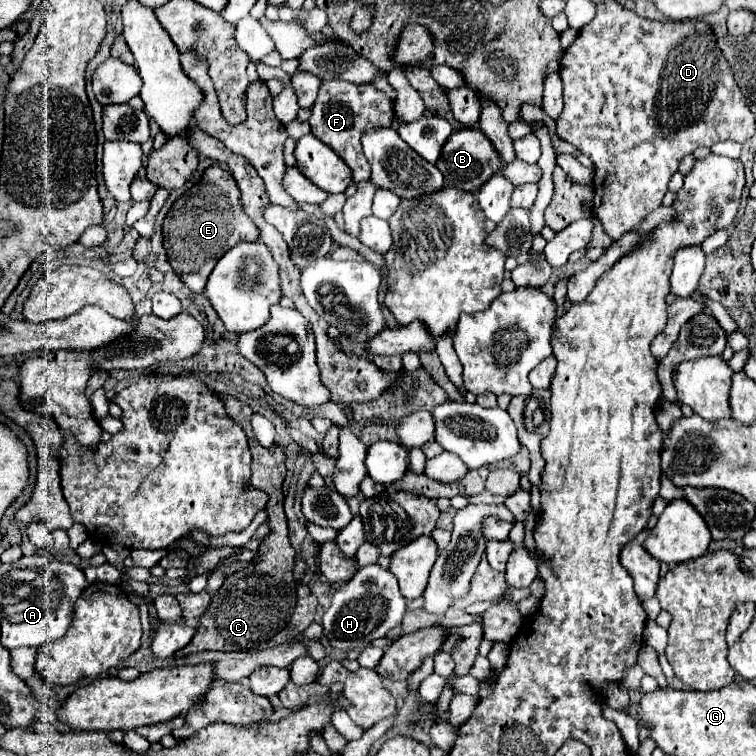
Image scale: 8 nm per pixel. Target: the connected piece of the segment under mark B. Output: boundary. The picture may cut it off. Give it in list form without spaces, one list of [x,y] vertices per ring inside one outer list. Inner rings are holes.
[[[460,128],[452,132],[446,140],[446,146],[442,148],[440,160],[436,160],[436,168],[444,174],[446,186],[454,186],[468,192],[478,192],[490,176],[500,172],[500,164],[502,162],[496,156],[490,140],[486,140],[482,130],[478,128]]]

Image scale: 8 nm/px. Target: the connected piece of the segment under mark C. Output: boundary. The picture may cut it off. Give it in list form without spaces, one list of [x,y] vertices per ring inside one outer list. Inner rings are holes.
[[[248,432],[248,442],[252,450],[250,484],[268,494],[266,514],[268,514],[270,532],[262,540],[252,564],[228,576],[222,588],[218,590],[218,594],[212,596],[210,606],[200,618],[200,626],[194,638],[190,640],[190,644],[186,644],[186,648],[176,652],[176,658],[188,656],[200,650],[254,650],[260,644],[274,638],[280,630],[284,630],[296,608],[296,584],[292,574],[294,548],[290,546],[290,540],[288,540],[286,516],[282,508],[282,502],[284,502],[282,482],[286,476],[286,466],[284,466],[286,456],[278,446],[276,450],[264,450],[252,432]]]

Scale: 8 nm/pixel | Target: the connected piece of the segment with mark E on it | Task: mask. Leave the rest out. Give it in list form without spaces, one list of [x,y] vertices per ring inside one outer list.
[[[212,164],[204,170],[200,180],[172,204],[162,222],[162,238],[168,262],[192,292],[204,292],[206,280],[216,262],[232,246],[238,242],[256,242],[258,236],[260,230],[242,208],[236,180],[218,164]]]

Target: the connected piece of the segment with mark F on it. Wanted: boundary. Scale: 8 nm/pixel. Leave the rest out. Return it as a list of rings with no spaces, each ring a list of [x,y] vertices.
[[[326,80],[322,82],[320,90],[318,90],[318,98],[312,106],[312,116],[308,120],[312,134],[322,140],[324,144],[328,144],[352,170],[354,174],[354,182],[358,180],[366,180],[366,176],[370,178],[370,166],[362,154],[362,146],[360,146],[360,136],[362,130],[370,124],[374,126],[390,126],[394,114],[394,102],[388,94],[384,94],[382,90],[378,90],[372,84],[350,84],[344,80]]]

